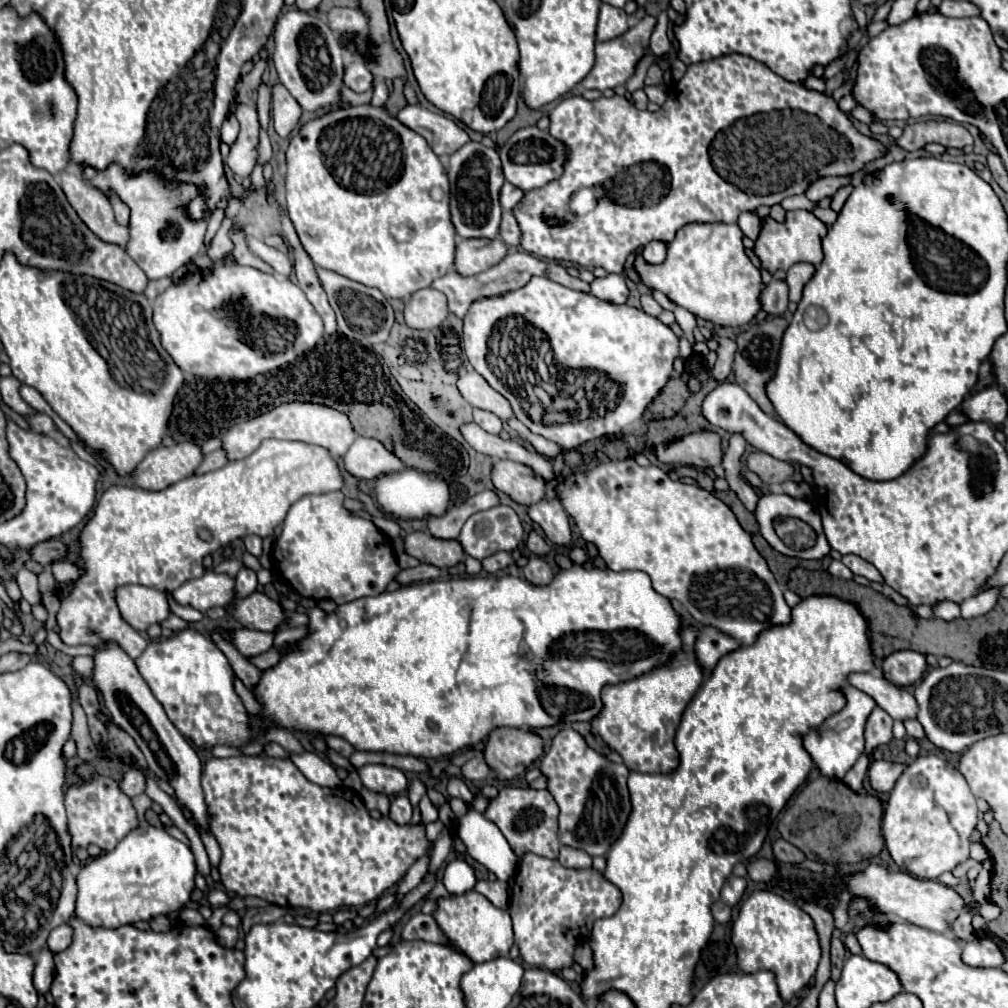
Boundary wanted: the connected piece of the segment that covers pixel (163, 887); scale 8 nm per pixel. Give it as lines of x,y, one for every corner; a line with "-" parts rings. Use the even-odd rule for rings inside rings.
140,825
132,829
112,851
100,853
90,863
82,865
76,875
78,895
76,895
76,917
88,923
90,927
118,929
124,925
134,925
136,921
150,921
158,915
170,915
182,909
194,891
196,865
190,847
174,837
170,837
164,829
152,825

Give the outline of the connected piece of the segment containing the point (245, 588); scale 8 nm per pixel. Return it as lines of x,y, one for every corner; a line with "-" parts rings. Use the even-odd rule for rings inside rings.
242,567
236,575
236,595
238,597
246,597
250,595
252,591
256,591
258,587
258,581
256,581
256,573
252,569
246,569

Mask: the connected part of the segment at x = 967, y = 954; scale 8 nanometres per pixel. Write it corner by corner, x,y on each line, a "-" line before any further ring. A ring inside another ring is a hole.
984,937
984,939
964,943
962,961
970,967
1000,967
1004,961
1004,955
994,945
992,939

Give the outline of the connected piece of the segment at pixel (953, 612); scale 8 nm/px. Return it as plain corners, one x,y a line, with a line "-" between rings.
944,601
944,603
938,603
934,607
934,613
936,617
944,619
944,621
954,621
960,617
960,607
956,603
950,603
950,601

